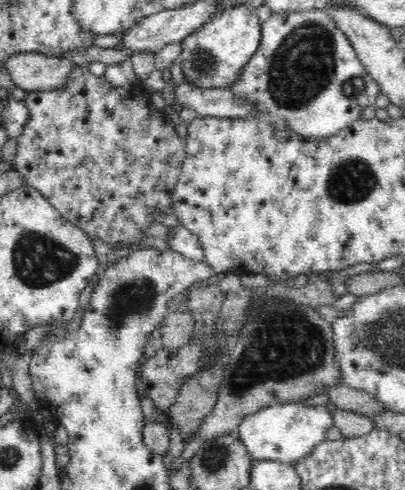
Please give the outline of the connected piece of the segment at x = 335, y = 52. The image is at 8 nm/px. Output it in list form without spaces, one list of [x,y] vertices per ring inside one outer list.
[[[324,8],[305,13],[273,12],[268,20],[260,24],[260,30],[262,36],[258,50],[242,66],[236,82],[224,88],[230,89],[238,101],[250,103],[256,116],[260,112],[271,117],[276,116],[285,122],[286,129],[296,132],[296,135],[316,140],[338,134],[350,123],[362,118],[364,108],[374,106],[381,93],[379,84],[368,74],[348,37]]]

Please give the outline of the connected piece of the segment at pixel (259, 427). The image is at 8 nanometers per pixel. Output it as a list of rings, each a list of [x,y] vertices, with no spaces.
[[[276,402],[268,408],[244,416],[236,434],[252,459],[278,461],[294,465],[296,460],[310,455],[318,442],[326,440],[326,430],[332,426],[330,411],[324,405],[308,407],[293,402]]]

